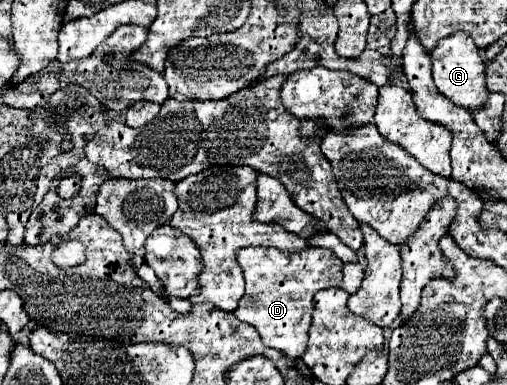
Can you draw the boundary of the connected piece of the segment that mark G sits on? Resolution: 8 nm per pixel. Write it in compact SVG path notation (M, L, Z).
M454 33L452 37L446 37L440 41L440 45L430 53L432 57L432 75L438 91L446 95L456 105L464 107L466 111L474 113L476 109L484 107L488 101L488 89L486 89L486 65L480 57L480 51L476 49L474 41L464 33Z

